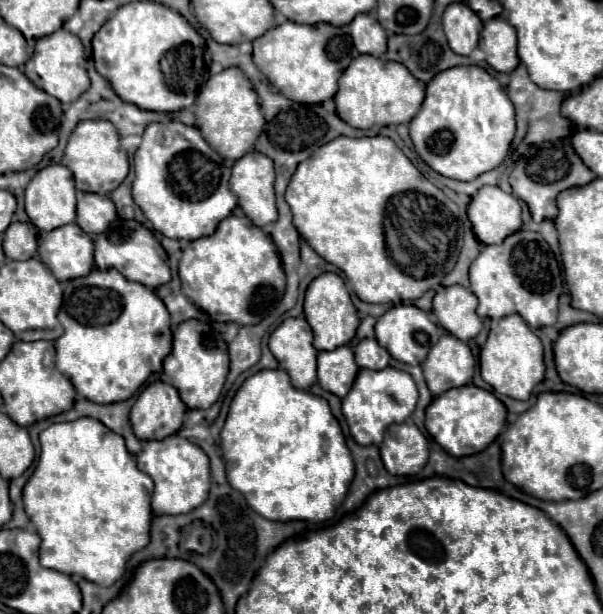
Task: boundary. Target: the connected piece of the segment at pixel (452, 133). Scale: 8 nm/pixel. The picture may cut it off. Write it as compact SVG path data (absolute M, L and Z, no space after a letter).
M455 66L427 84L423 106L409 122L409 134L417 154L435 172L453 180L475 180L505 160L515 136L515 110L501 84L483 68Z

